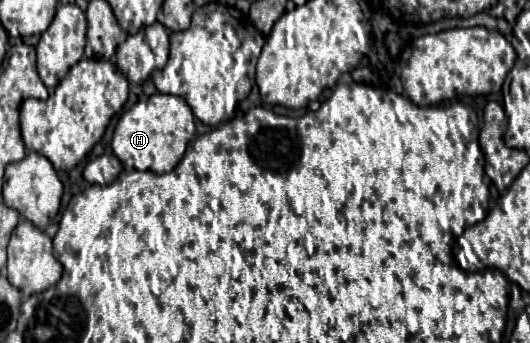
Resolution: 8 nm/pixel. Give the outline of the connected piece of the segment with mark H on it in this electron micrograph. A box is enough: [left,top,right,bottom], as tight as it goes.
[112,92,194,174]

